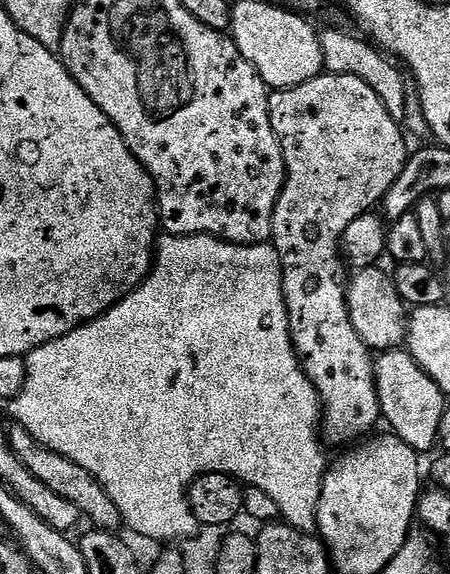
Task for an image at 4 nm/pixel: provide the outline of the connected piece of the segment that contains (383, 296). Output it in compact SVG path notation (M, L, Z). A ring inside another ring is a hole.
M374 266L354 271L347 280L345 302L355 334L370 350L382 353L400 349L406 343L407 305L399 298L399 290L395 290L392 275L379 269Z

